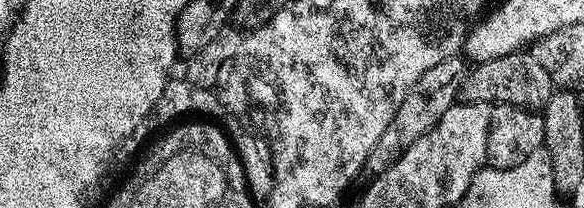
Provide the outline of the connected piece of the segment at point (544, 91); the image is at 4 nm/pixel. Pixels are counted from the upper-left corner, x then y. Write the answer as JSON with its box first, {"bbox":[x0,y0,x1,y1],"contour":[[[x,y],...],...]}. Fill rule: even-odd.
{"bbox":[460,52,555,112],"contour":[[[531,52],[499,56],[497,59],[476,63],[472,68],[474,70],[470,74],[468,71],[460,79],[460,97],[469,104],[517,106],[520,110],[541,112],[555,93],[551,76],[547,76],[547,68],[543,68],[543,64],[539,64]]]}

